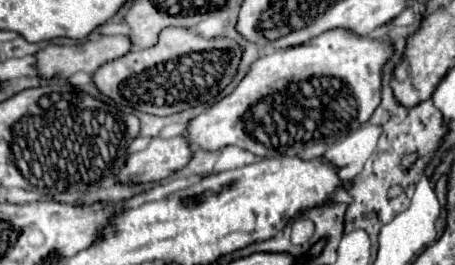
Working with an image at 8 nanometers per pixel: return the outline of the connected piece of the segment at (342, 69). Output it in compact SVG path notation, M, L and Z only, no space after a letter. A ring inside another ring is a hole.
M346 29L326 31L306 45L278 49L256 59L230 95L190 119L184 137L190 145L198 145L206 151L236 145L260 157L270 157L272 153L296 155L304 147L316 143L330 145L334 139L348 135L370 119L380 101L380 69L390 55L392 45L388 41L354 37L352 33L346 33Z

